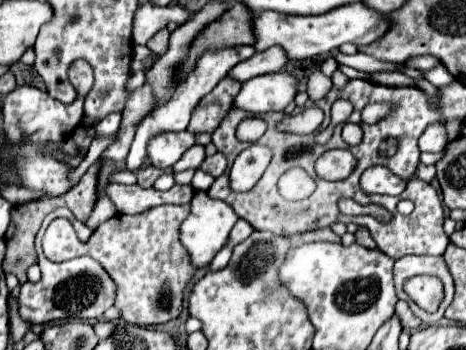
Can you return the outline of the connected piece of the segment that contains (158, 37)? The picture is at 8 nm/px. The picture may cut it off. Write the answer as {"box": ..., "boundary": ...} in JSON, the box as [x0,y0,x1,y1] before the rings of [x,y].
{"box":[147,28,170,56],"boundary":[[[164,28],[164,30],[160,30],[158,34],[155,34],[147,43],[148,48],[154,52],[154,54],[158,54],[158,56],[162,56],[162,52],[166,52],[168,50],[168,38],[170,38],[170,32]]]}

